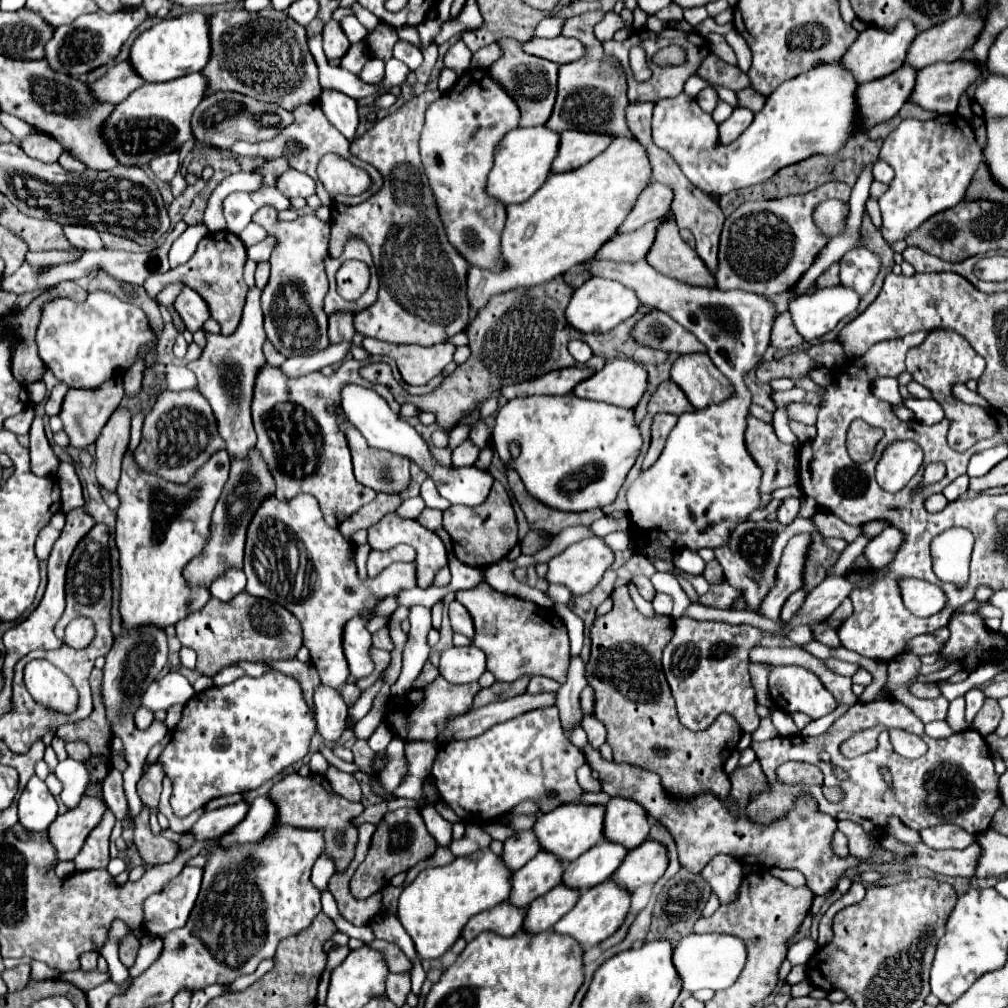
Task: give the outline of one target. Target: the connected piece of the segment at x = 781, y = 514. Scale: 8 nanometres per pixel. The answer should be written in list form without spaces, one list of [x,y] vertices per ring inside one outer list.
[[[784,499],[782,507],[778,509],[778,521],[782,525],[790,525],[796,517],[798,517],[798,511],[800,511],[800,499]]]

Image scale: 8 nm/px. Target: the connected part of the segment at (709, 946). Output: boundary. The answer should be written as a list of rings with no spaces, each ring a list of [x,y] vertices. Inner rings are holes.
[[[706,933],[706,935],[688,935],[680,939],[674,947],[674,967],[682,977],[684,989],[694,993],[698,989],[728,989],[744,969],[746,963],[746,945],[740,937],[722,935],[722,933]]]

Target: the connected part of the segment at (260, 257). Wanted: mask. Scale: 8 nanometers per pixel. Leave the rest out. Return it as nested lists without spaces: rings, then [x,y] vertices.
[[[266,237],[262,243],[248,247],[248,259],[252,259],[254,263],[268,261],[268,257],[270,257],[270,253],[272,253],[274,245],[276,245],[276,239],[272,239],[272,237]]]

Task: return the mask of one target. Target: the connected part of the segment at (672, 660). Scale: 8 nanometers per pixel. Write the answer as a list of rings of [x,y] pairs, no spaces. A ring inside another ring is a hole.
[[[682,617],[674,625],[674,637],[664,649],[662,667],[676,699],[678,717],[690,731],[708,729],[718,715],[732,715],[744,733],[760,725],[756,715],[756,697],[748,675],[748,651],[758,645],[762,631],[752,625],[730,625],[718,621],[696,621]]]

